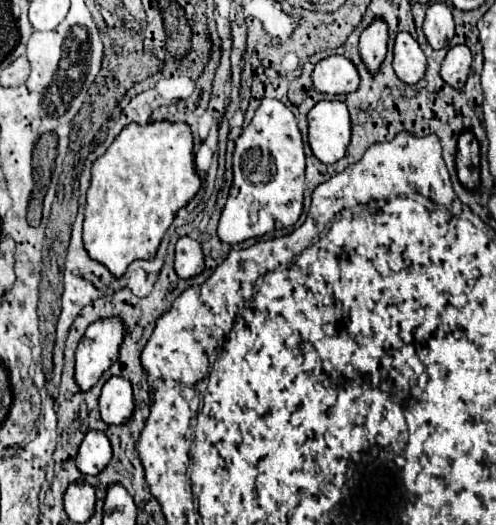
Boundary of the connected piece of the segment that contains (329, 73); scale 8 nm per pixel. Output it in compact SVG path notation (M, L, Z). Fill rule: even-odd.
M329 55L315 65L313 85L317 91L329 95L353 93L359 87L359 73L347 57Z

